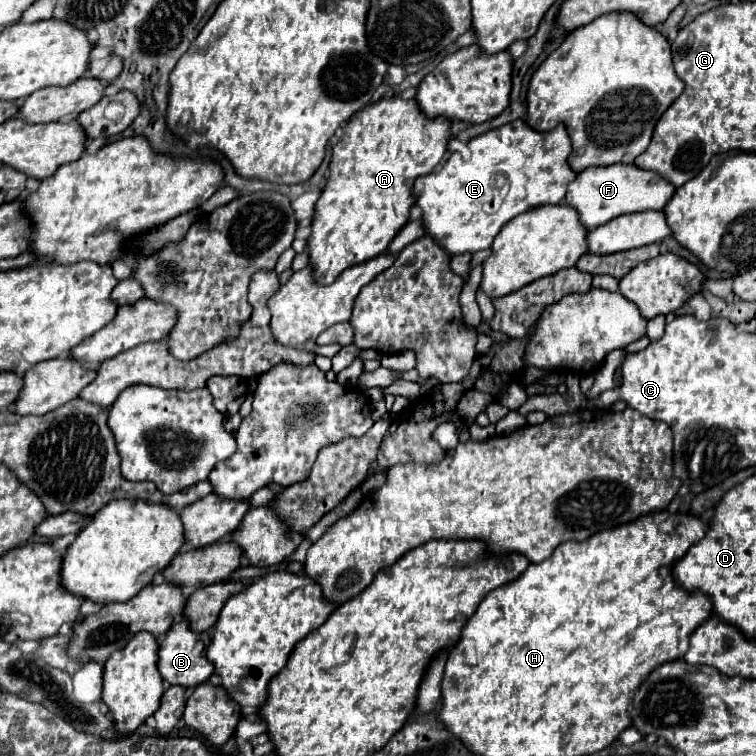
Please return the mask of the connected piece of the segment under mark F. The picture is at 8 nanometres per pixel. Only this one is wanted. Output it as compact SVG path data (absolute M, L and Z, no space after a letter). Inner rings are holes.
M614 164L608 168L586 168L580 172L570 184L564 202L572 206L578 212L580 222L594 230L606 222L610 222L616 216L632 214L632 212L646 212L646 210L662 210L666 202L674 194L674 186L664 178L660 178L656 172L640 170L634 164Z

